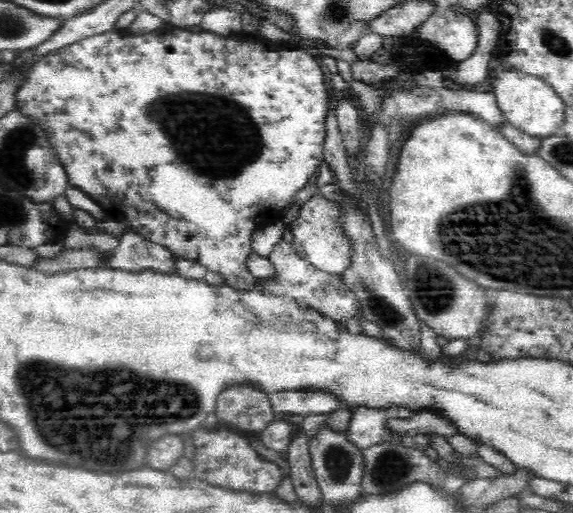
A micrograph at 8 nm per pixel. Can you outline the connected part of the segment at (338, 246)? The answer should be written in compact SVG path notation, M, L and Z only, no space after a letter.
M314 195L310 200L301 206L299 216L289 225L293 233L293 244L298 255L308 260L318 269L328 273L342 273L348 267L348 248L340 236L336 220L336 210L332 202L328 202L321 195Z

